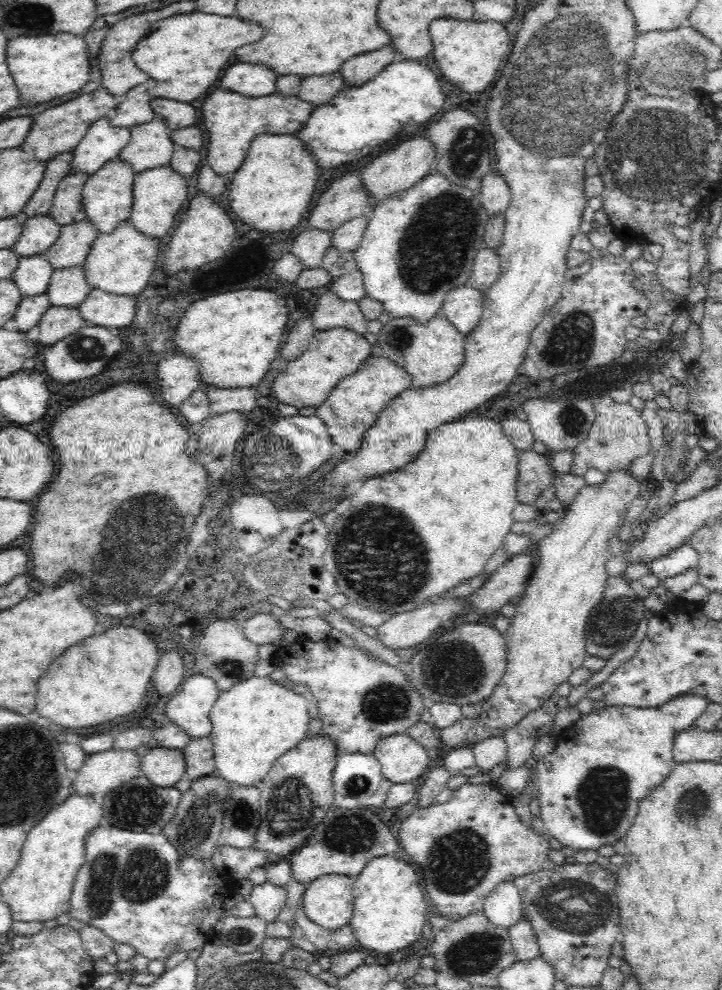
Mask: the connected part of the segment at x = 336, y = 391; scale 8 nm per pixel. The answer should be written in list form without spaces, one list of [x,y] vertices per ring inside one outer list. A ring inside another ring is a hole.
[[[370,355],[355,372],[343,378],[333,389],[322,406],[316,409],[316,415],[326,423],[332,444],[338,444],[346,454],[354,454],[361,445],[365,430],[368,430],[378,418],[380,411],[400,392],[411,387],[412,375],[404,367],[398,366],[390,358]]]

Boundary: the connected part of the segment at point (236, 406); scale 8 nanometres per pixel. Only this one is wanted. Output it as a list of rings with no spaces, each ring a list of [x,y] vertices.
[[[212,387],[207,390],[210,413],[220,414],[238,411],[248,414],[256,408],[256,387]]]

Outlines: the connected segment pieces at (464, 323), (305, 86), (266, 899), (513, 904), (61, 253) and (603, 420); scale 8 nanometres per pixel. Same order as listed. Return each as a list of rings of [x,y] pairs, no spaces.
[[[458,286],[445,296],[442,310],[463,336],[478,324],[483,313],[483,292],[472,286]]]
[[[340,71],[323,75],[310,75],[302,80],[298,97],[317,107],[328,102],[344,87],[344,77]]]
[[[270,881],[255,884],[250,892],[250,903],[256,915],[270,922],[276,920],[280,909],[285,906],[288,891],[285,886],[276,886]]]
[[[514,881],[497,882],[484,901],[484,913],[495,925],[510,928],[524,917],[520,891]]]
[[[88,218],[61,226],[57,244],[45,252],[46,256],[55,270],[84,266],[90,248],[100,234],[100,230]]]
[[[608,394],[592,400],[596,408],[595,421],[590,427],[588,436],[574,448],[574,462],[571,472],[574,476],[582,476],[590,467],[606,474],[614,469],[628,469],[634,458],[646,454],[650,450],[647,424],[640,412],[634,407],[620,408]]]

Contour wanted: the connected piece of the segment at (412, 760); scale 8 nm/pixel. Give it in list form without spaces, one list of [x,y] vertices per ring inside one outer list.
[[[408,733],[391,734],[381,738],[373,753],[382,765],[382,774],[393,783],[410,782],[428,771],[427,751]]]

